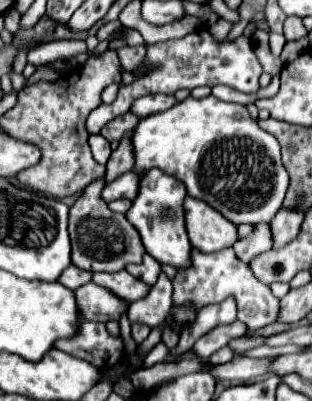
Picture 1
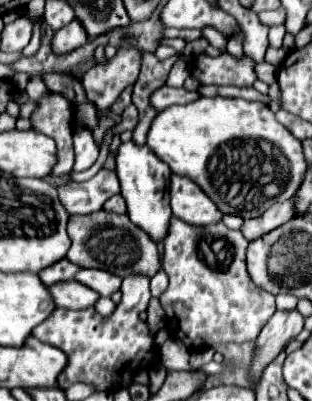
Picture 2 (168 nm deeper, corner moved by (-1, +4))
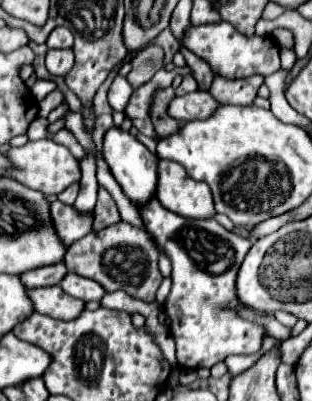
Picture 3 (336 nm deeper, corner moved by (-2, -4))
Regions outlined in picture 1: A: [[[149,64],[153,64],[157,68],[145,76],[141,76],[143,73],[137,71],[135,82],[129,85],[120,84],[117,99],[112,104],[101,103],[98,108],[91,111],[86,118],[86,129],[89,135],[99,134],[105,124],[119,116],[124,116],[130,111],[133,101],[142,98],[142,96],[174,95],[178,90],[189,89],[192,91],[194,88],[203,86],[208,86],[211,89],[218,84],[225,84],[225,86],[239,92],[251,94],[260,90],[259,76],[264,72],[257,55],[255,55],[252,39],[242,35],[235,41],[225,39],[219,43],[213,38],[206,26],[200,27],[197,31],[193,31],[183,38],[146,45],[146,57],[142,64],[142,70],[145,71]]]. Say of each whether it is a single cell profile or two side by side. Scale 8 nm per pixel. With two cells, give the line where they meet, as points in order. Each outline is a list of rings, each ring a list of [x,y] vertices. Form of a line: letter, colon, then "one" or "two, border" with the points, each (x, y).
A: one

